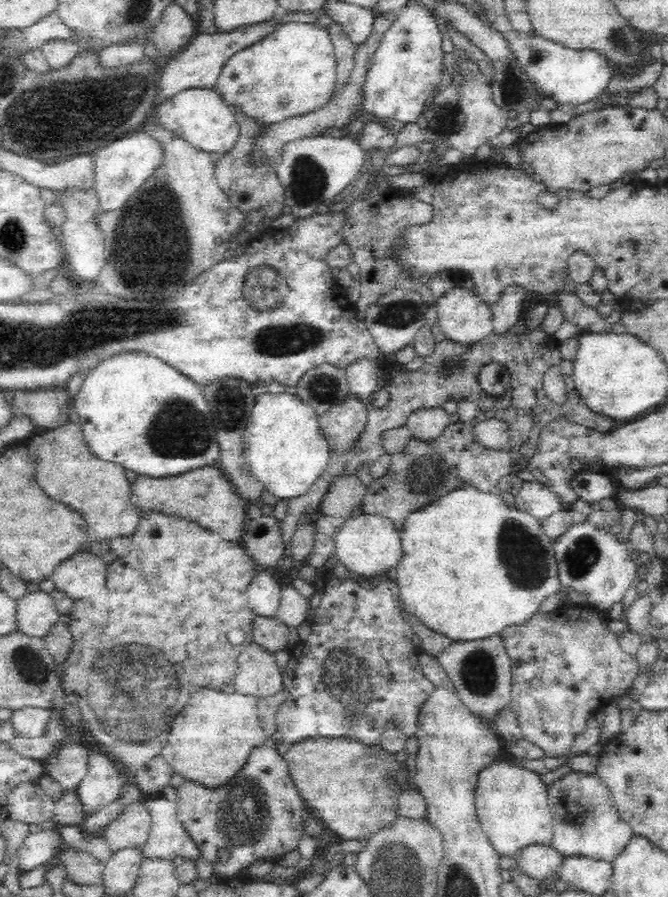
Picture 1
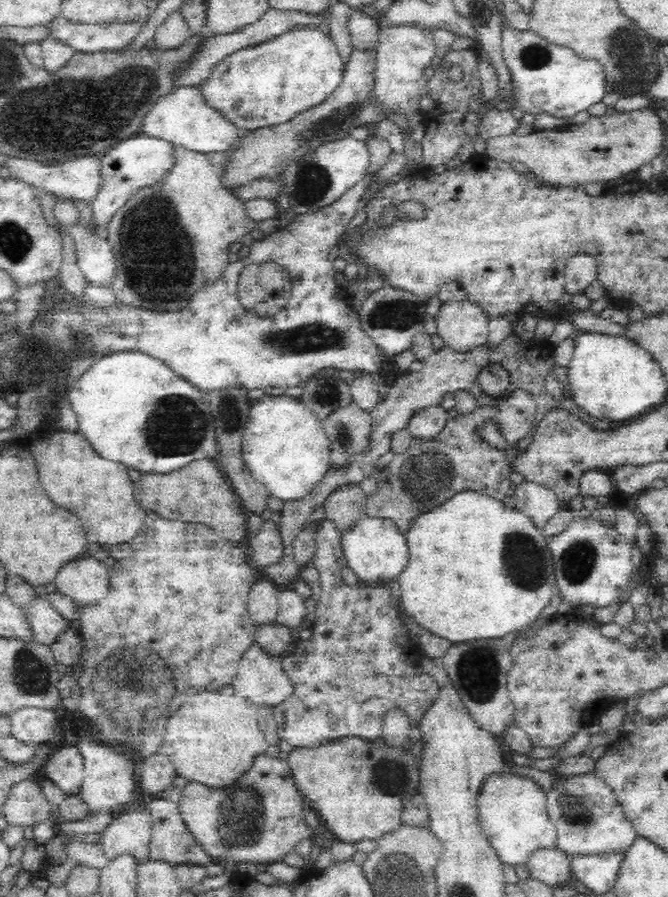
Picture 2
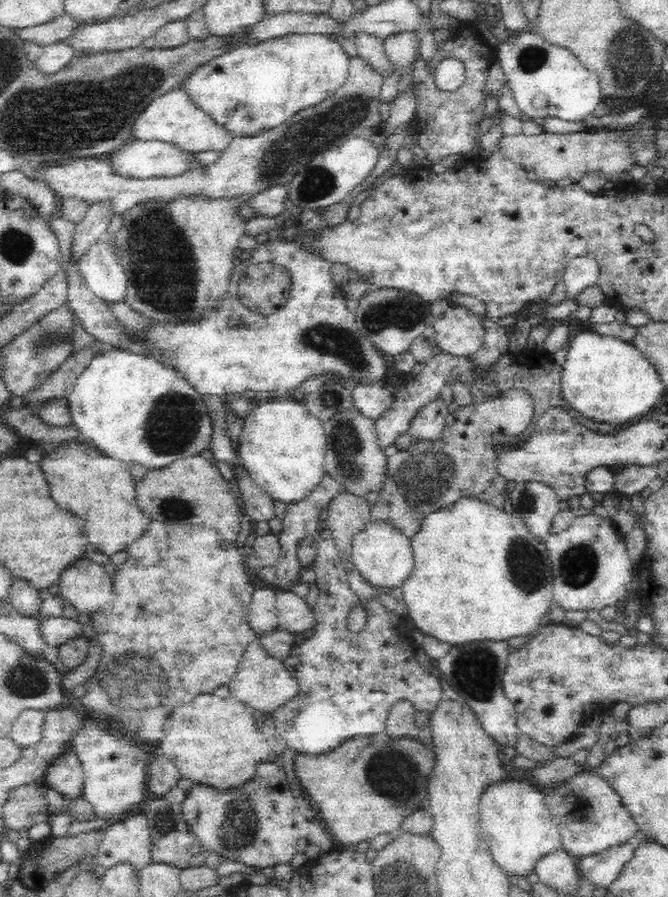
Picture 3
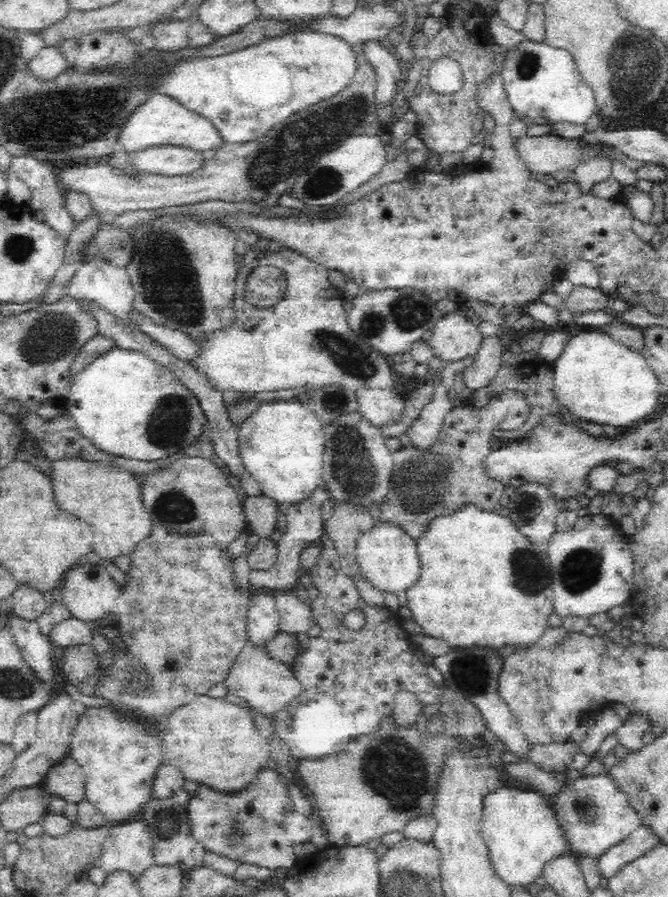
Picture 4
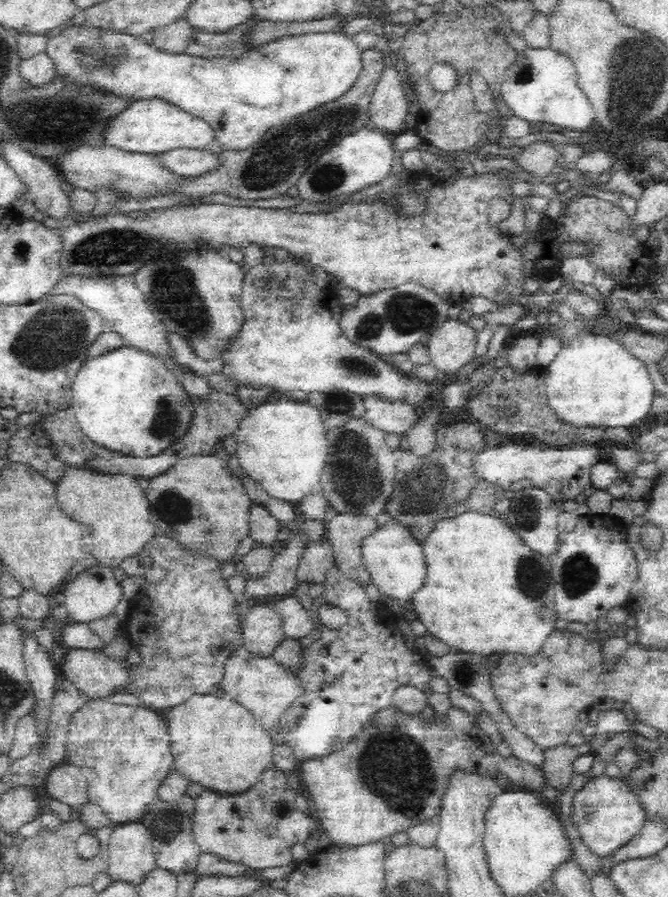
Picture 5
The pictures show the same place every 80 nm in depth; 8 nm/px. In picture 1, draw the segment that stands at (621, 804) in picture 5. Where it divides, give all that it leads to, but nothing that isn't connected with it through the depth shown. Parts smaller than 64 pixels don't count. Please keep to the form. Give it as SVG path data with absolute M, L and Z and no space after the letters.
M570 771L546 787L547 807L553 818L555 830L551 846L566 856L595 856L596 858L609 858L612 860L628 846L630 839L635 835L630 823L626 822L619 813L608 785L595 772L577 773Z

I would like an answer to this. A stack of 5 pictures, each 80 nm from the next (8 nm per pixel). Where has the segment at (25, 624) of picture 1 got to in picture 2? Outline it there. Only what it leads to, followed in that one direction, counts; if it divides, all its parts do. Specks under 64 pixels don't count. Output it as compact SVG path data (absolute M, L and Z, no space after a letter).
M40 597L26 613L32 621L37 642L51 648L68 630L72 630L72 622L53 610L45 597Z

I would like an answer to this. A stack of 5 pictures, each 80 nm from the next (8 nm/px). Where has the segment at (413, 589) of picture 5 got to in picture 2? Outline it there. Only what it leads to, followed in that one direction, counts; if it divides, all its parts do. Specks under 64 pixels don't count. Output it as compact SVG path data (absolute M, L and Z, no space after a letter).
M364 517L343 540L343 550L348 566L365 583L385 582L392 585L410 564L410 549L406 535L390 519Z

